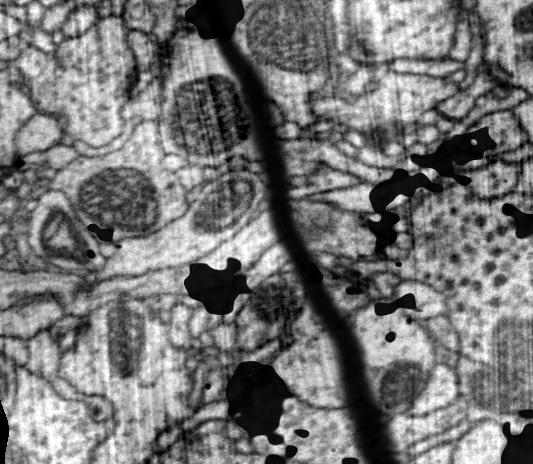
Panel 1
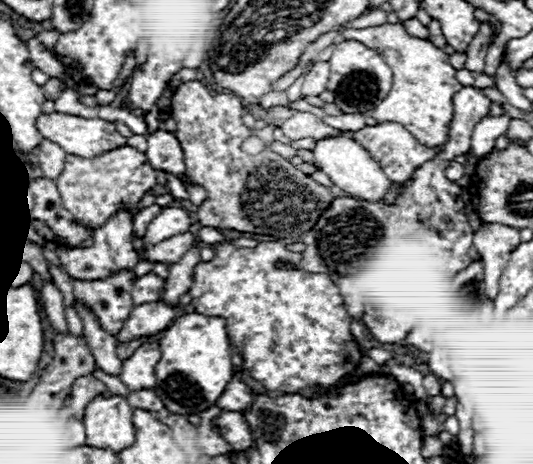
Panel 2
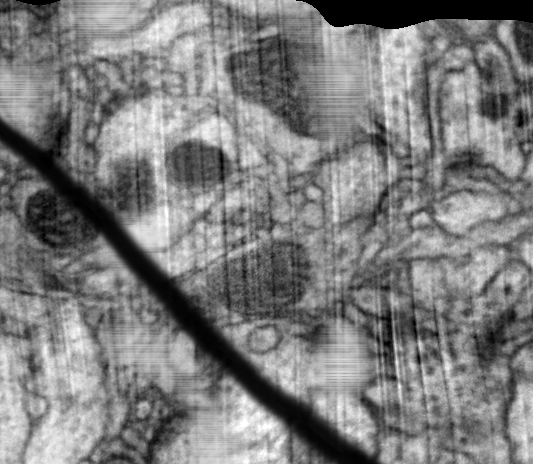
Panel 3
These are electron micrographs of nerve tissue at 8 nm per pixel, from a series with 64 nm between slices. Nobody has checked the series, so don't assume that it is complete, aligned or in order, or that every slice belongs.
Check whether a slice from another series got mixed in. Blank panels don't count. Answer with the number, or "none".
none

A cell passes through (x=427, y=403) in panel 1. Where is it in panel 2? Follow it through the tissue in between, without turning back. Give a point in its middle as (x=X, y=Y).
(x=137, y=372)

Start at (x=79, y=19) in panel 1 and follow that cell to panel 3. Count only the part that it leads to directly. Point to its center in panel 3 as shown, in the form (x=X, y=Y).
(x=40, y=48)

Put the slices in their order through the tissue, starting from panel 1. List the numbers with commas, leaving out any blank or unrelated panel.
1, 3, 2

